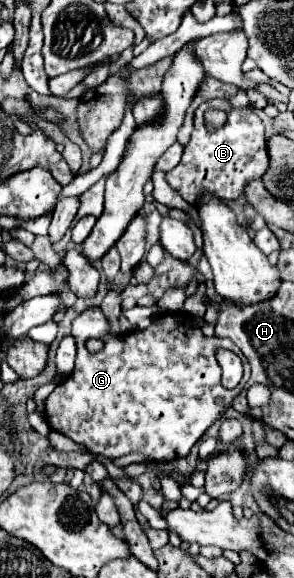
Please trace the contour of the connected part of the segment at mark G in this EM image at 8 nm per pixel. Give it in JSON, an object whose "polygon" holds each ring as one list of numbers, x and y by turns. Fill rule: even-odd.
{"polygon":[[90,308,82,312,72,324,72,336,78,344,76,366,72,374,62,380,44,400,44,416,50,428,68,436,76,444,86,446,90,452,110,460,116,460,130,452,144,452,154,462,172,462,188,456,190,448,222,416,222,412,232,404,234,396,240,394,250,378,250,364,244,354,240,354,238,346,234,346,234,342,216,336,206,338,198,328,190,324,190,320,192,318,184,314,158,316,146,332,132,332,126,338,114,338,108,334,108,320,104,318,102,310],[90,338,102,338,104,348,100,352,88,352,84,344],[218,348,234,352,244,364,244,376,240,384,232,390,226,390,220,384,222,370,216,362]]}

